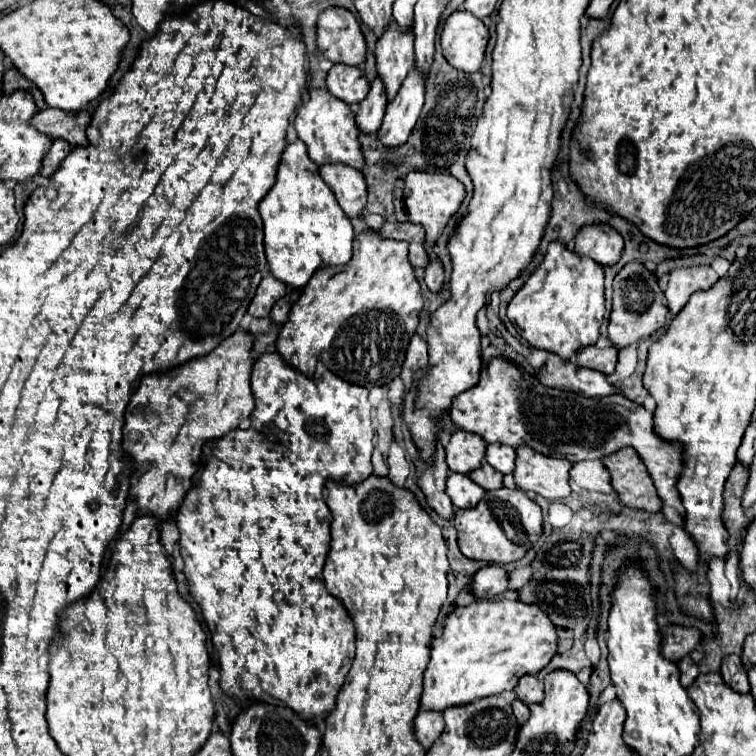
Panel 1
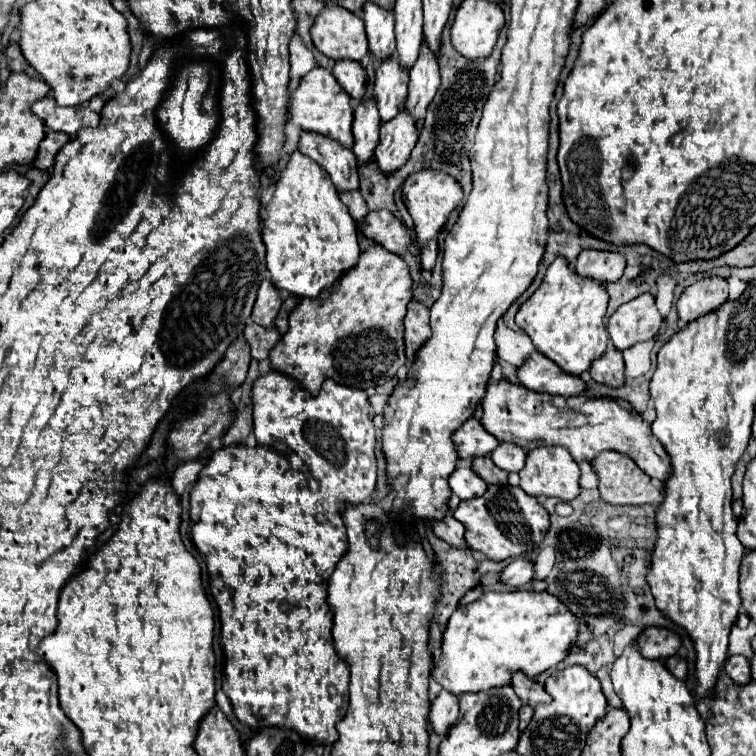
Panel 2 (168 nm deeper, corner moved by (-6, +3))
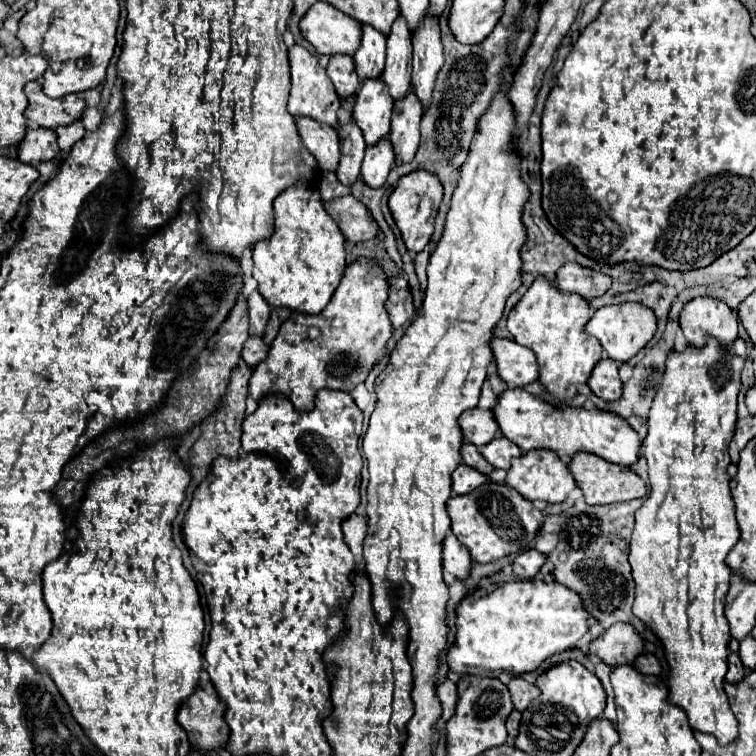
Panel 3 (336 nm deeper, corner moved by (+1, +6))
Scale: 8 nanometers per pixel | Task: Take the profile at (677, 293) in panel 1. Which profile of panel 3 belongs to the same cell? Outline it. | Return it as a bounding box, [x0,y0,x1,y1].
[680,295,738,345]

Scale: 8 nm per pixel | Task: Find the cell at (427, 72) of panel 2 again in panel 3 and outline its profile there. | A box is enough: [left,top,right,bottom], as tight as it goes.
[390,89,422,165]

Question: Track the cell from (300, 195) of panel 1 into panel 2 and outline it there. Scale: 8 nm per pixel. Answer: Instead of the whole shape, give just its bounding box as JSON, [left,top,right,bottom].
[263,150,361,298]

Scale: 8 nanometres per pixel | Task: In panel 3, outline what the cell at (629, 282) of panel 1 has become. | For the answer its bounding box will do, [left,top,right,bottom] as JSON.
[586,303,656,363]

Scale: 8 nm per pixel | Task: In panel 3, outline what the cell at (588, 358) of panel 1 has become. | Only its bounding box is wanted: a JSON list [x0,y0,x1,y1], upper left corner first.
[588,359,622,401]

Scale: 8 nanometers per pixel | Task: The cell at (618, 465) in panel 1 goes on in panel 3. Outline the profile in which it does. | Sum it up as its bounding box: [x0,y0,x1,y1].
[570,453,646,505]

